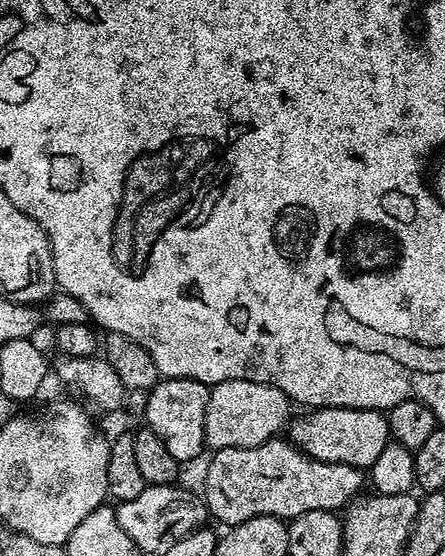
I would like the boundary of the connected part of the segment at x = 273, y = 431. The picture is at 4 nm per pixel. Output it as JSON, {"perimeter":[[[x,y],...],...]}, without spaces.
{"perimeter":[[[225,379],[209,387],[207,417],[203,421],[205,446],[213,451],[228,447],[254,447],[276,439],[290,422],[291,400],[279,389],[246,379]]]}

